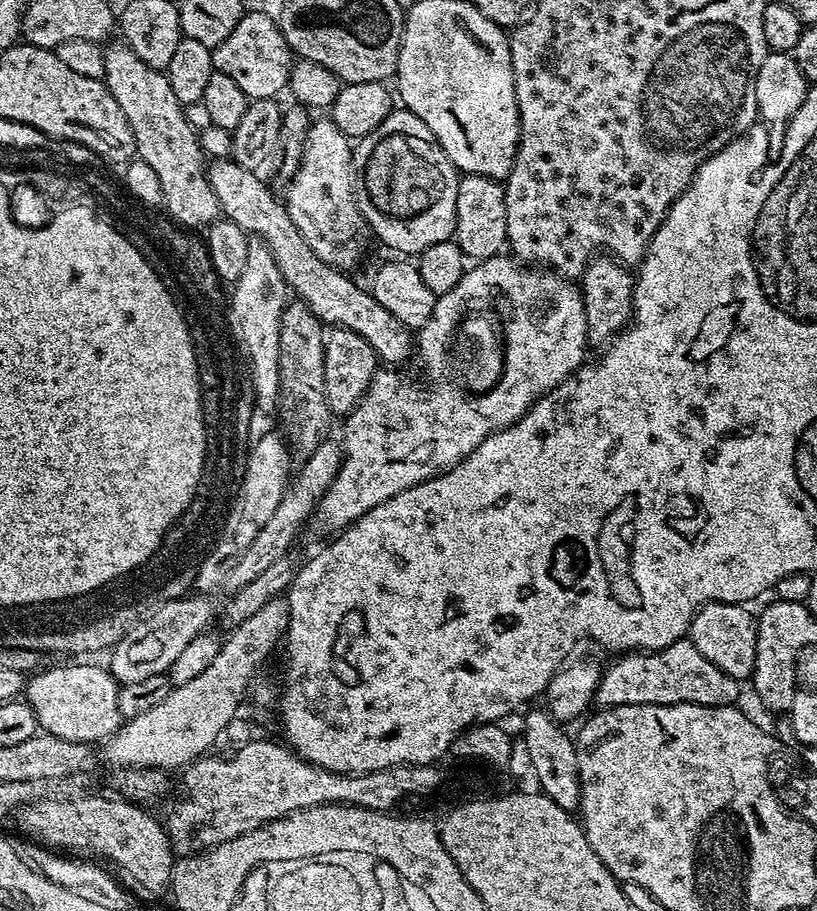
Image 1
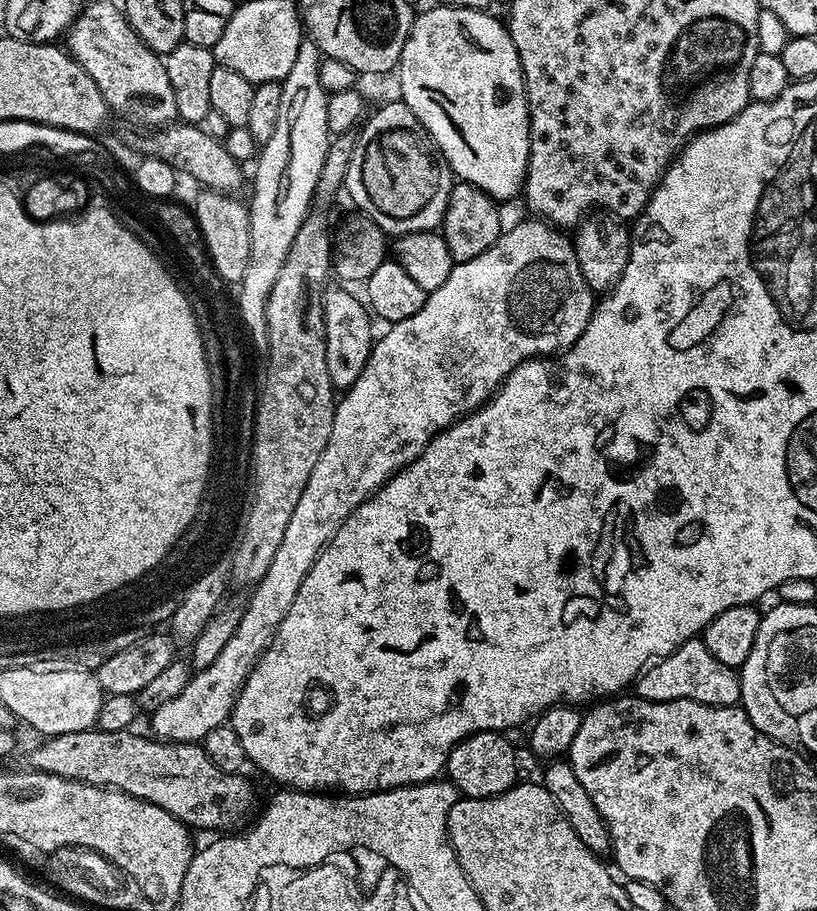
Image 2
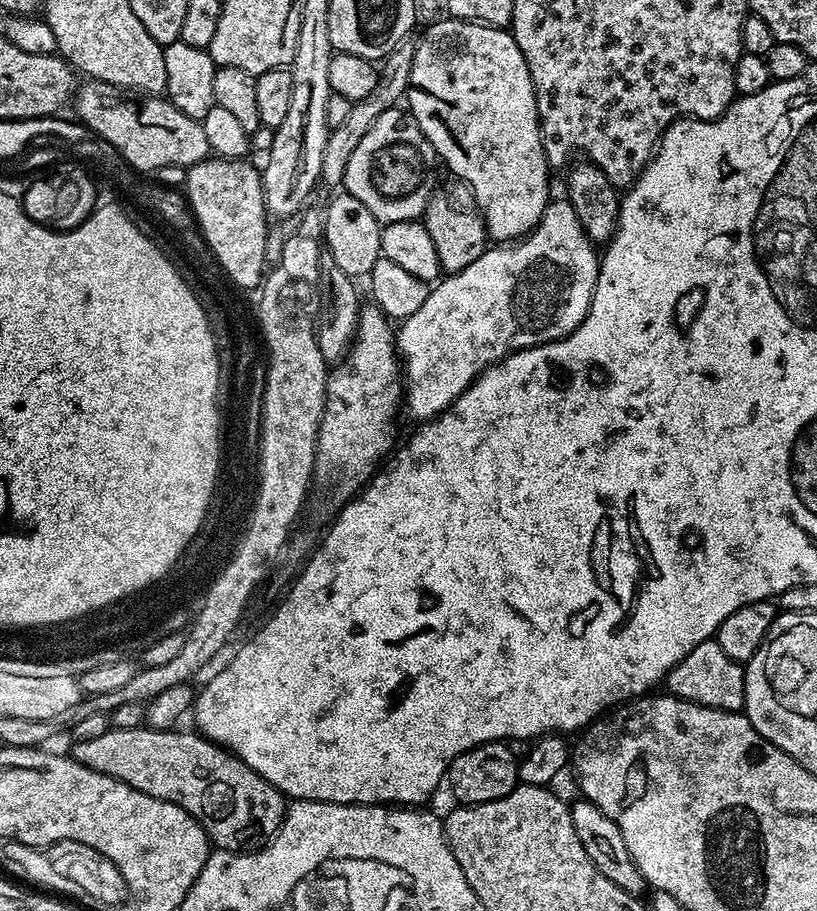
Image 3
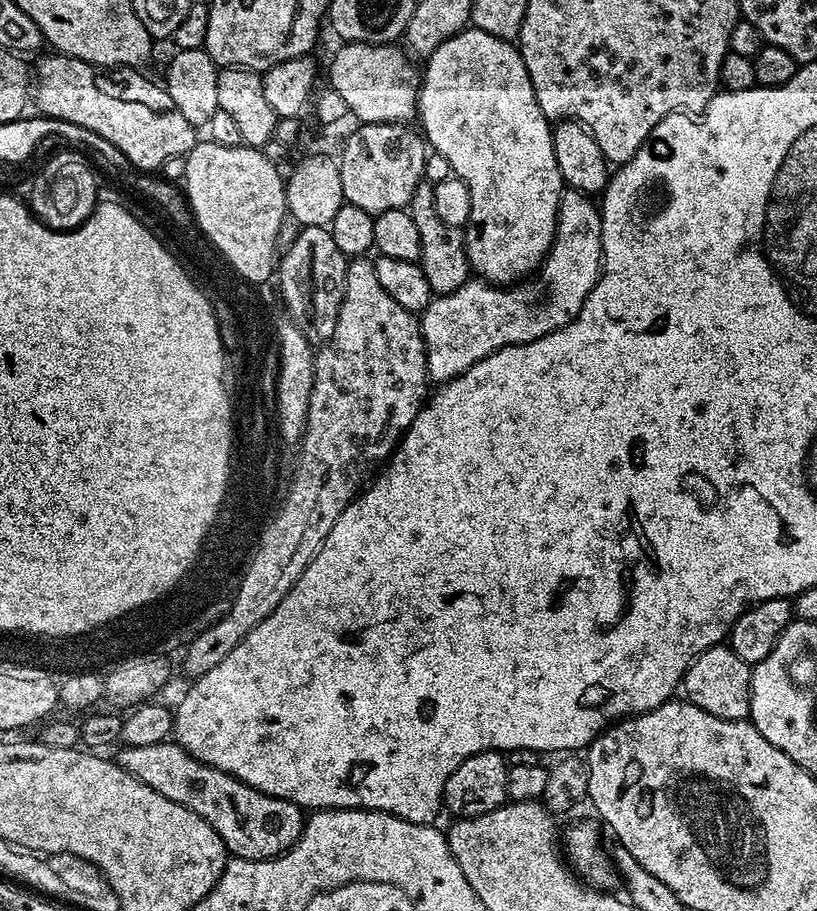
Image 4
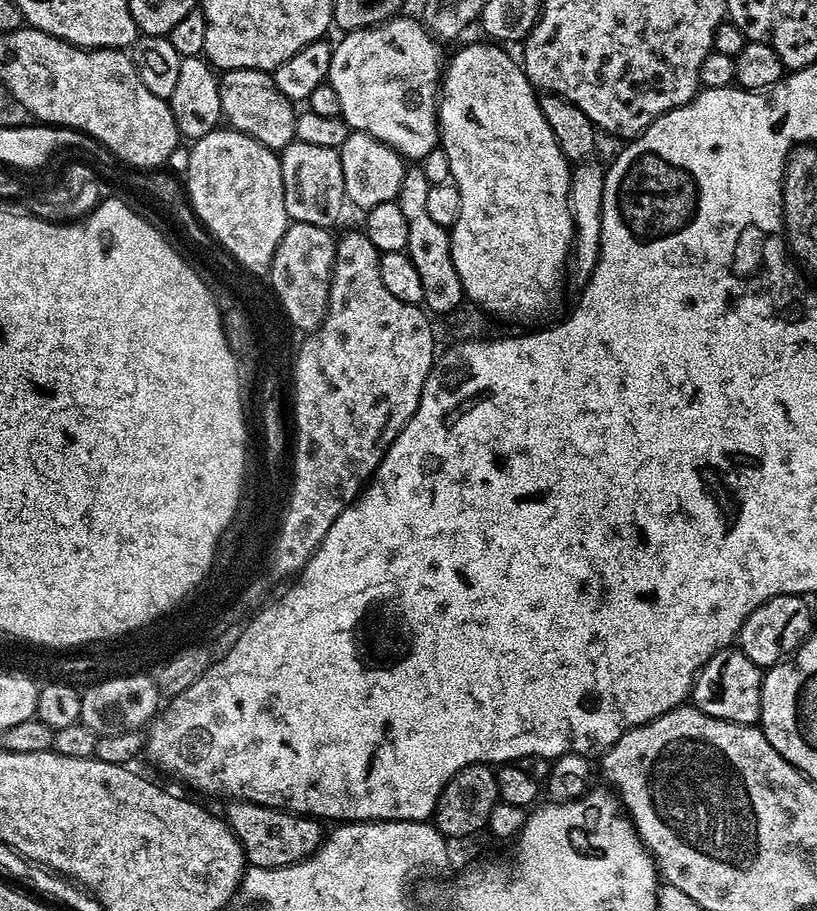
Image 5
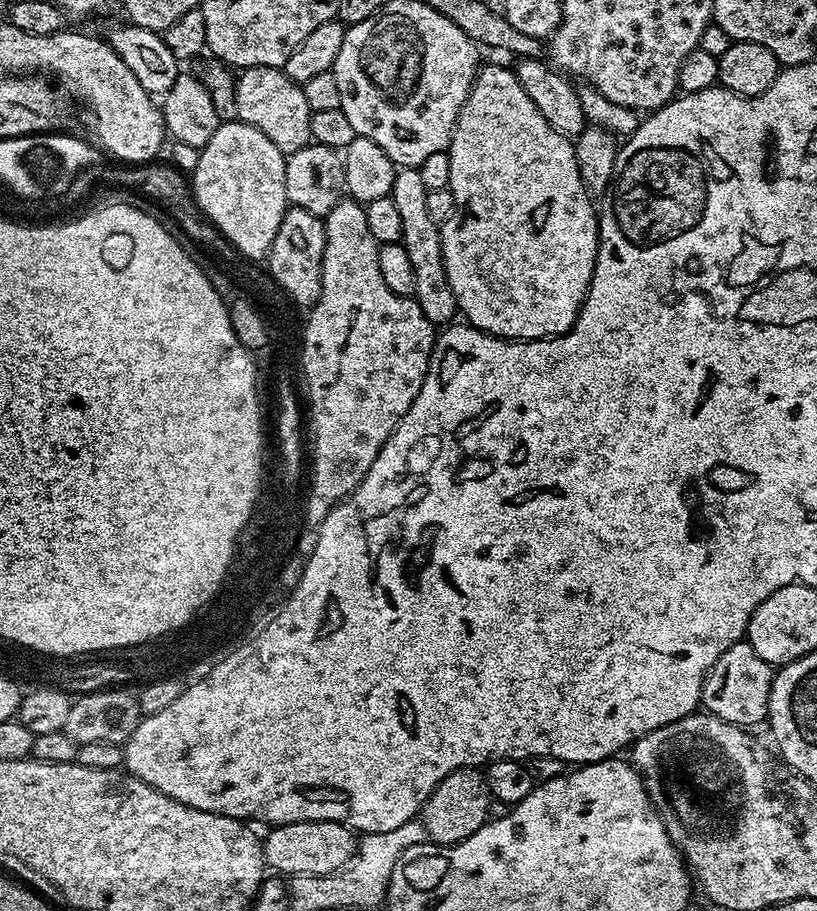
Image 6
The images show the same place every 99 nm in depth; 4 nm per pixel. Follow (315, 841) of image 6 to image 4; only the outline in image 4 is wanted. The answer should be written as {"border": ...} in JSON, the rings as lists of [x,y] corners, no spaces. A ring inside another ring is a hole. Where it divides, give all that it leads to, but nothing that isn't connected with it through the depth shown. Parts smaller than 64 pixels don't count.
{"border":[[[165,742],[150,746],[121,747],[121,752],[114,756],[116,763],[127,772],[134,774],[138,782],[146,782],[150,790],[158,790],[162,798],[170,798],[170,802],[178,802],[178,806],[186,806],[186,810],[194,810],[220,835],[224,847],[237,860],[269,860],[290,852],[298,842],[304,829],[305,813],[297,804],[282,798],[274,798],[270,794],[262,794],[262,790],[254,790],[254,786],[246,786],[238,778],[226,774],[217,768],[211,768],[195,760],[184,747],[175,742]]]}

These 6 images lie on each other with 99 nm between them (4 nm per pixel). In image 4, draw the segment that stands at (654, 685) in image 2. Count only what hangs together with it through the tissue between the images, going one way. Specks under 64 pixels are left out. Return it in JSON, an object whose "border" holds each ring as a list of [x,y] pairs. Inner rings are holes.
{"border":[[[727,643],[706,649],[686,670],[682,681],[683,695],[691,704],[727,720],[748,720],[752,697],[752,670]]]}

